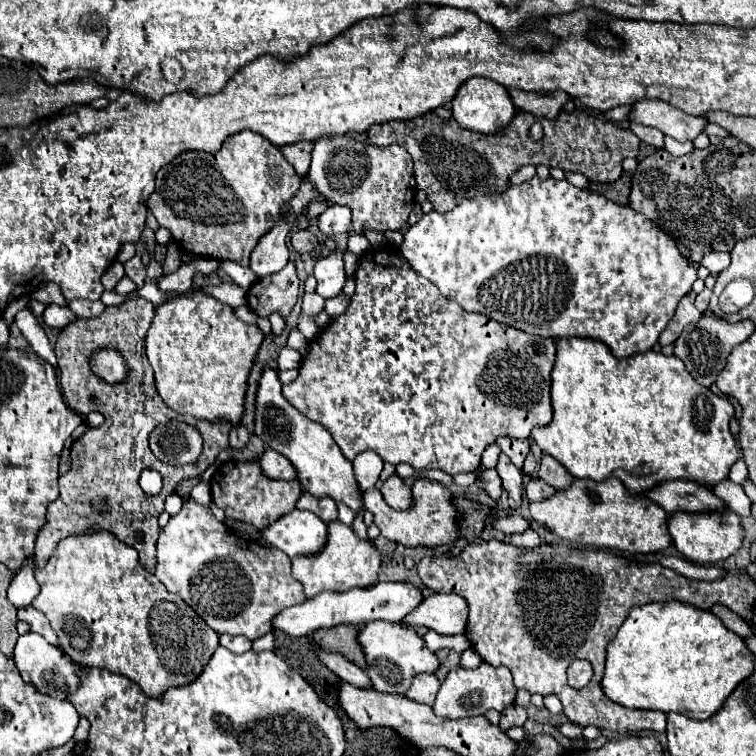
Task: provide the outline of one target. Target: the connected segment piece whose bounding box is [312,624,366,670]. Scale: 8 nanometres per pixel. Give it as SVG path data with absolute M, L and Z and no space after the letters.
M340 624L334 628L322 628L314 632L314 642L326 648L328 652L342 652L350 662L366 670L366 658L358 644L358 626Z

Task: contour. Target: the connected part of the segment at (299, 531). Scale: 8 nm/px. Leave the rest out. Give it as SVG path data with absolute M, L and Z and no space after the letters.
M292 510L270 528L266 528L262 534L270 546L282 550L290 558L298 554L314 556L322 552L326 544L328 526L322 524L322 520L312 512Z

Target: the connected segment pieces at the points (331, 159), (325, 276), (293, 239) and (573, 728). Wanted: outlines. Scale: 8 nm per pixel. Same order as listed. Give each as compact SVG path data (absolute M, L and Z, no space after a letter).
M346 136L322 138L314 144L308 180L330 204L342 204L352 210L352 232L356 234L364 230L400 230L408 222L416 186L412 156L402 146L378 148Z
M334 250L326 258L320 258L314 266L314 276L318 280L316 292L320 296L324 296L324 298L338 296L344 288L344 282L346 282L342 250Z
M298 230L290 236L290 244L294 246L296 252L306 254L306 252L312 252L318 246L318 238L310 230Z
M567 722L563 725L560 725L558 728L561 734L571 739L582 737L582 732L584 729L584 727L576 725L571 722Z

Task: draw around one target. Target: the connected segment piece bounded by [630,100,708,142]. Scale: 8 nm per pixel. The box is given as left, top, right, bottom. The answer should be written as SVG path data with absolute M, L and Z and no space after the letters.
M640 100L634 104L630 114L630 122L638 122L644 126L654 126L662 130L666 136L672 136L680 142L694 140L704 132L708 120L690 116L664 100Z

